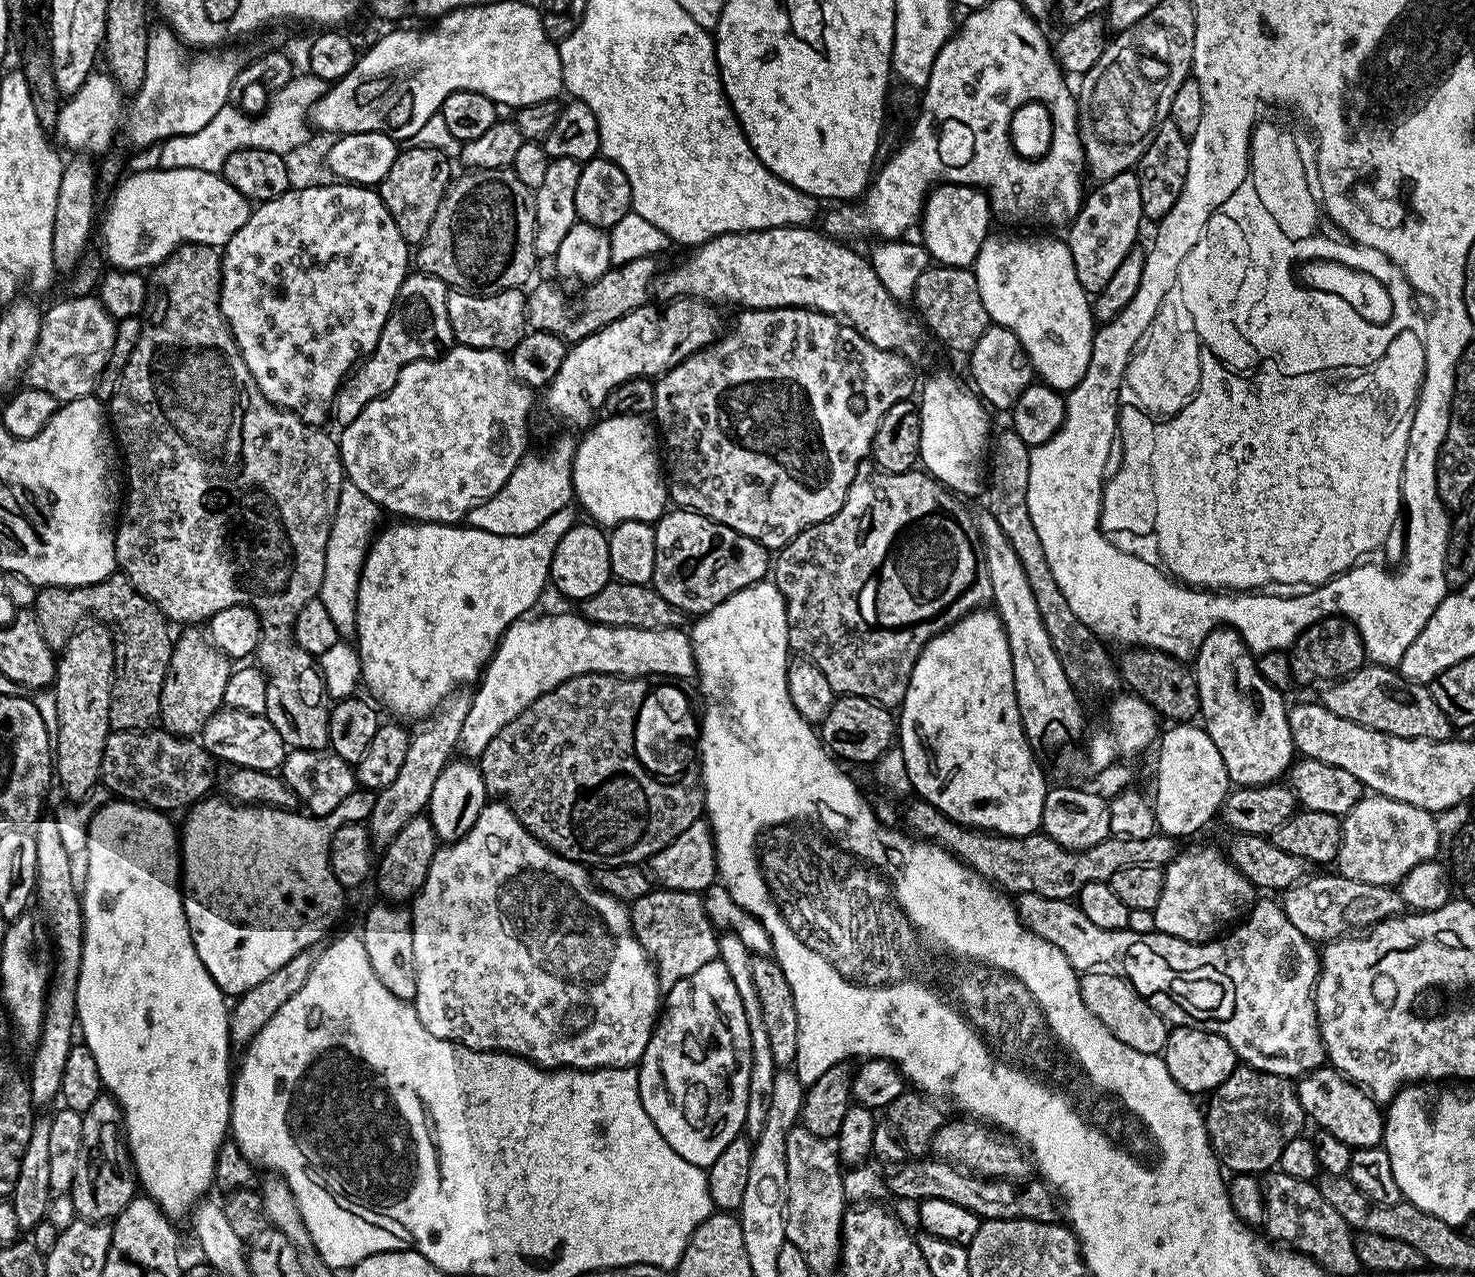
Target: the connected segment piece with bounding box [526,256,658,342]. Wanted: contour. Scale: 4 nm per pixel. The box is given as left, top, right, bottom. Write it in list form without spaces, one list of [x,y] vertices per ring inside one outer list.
[[[647,256],[646,258],[634,258],[634,262],[617,264],[608,269],[602,278],[585,283],[581,292],[576,292],[573,296],[567,296],[556,284],[540,284],[526,296],[526,307],[528,310],[528,324],[537,332],[549,332],[555,336],[560,336],[565,342],[575,342],[610,326],[610,322],[618,322],[626,314],[630,314],[635,308],[645,307],[649,303],[650,285],[657,279],[656,272],[657,257]]]

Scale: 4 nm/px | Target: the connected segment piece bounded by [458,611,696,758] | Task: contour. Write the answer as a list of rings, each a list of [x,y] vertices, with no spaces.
[[[575,611],[572,612],[560,612],[557,616],[540,616],[537,620],[528,620],[532,618],[518,619],[500,637],[496,651],[492,653],[491,660],[484,667],[482,675],[479,677],[478,685],[480,684],[480,689],[475,689],[472,692],[470,714],[466,714],[466,722],[462,722],[462,734],[460,735],[458,748],[465,757],[478,758],[486,750],[486,746],[490,746],[490,738],[494,738],[494,734],[498,734],[498,730],[502,730],[502,726],[514,722],[514,718],[518,718],[518,714],[522,714],[522,710],[526,710],[526,706],[530,706],[530,702],[542,698],[542,694],[554,690],[554,686],[558,686],[575,676],[597,672],[598,674],[610,674],[611,676],[670,676],[685,682],[691,681],[696,676],[696,659],[694,658],[694,650],[692,649],[692,637],[683,627],[642,630],[641,628],[627,628],[626,626],[606,626],[605,624],[595,624],[592,620],[585,620],[583,616],[577,614]]]

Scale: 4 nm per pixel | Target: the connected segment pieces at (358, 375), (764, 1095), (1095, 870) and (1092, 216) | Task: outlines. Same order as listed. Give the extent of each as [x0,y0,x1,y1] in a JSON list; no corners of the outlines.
[[334,270,454,426],[718,932,777,1138],[904,798,1178,900],[1066,171,1144,294]]

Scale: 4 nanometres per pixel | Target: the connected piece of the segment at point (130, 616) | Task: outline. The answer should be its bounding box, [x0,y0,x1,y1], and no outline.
[34,574,173,732]

